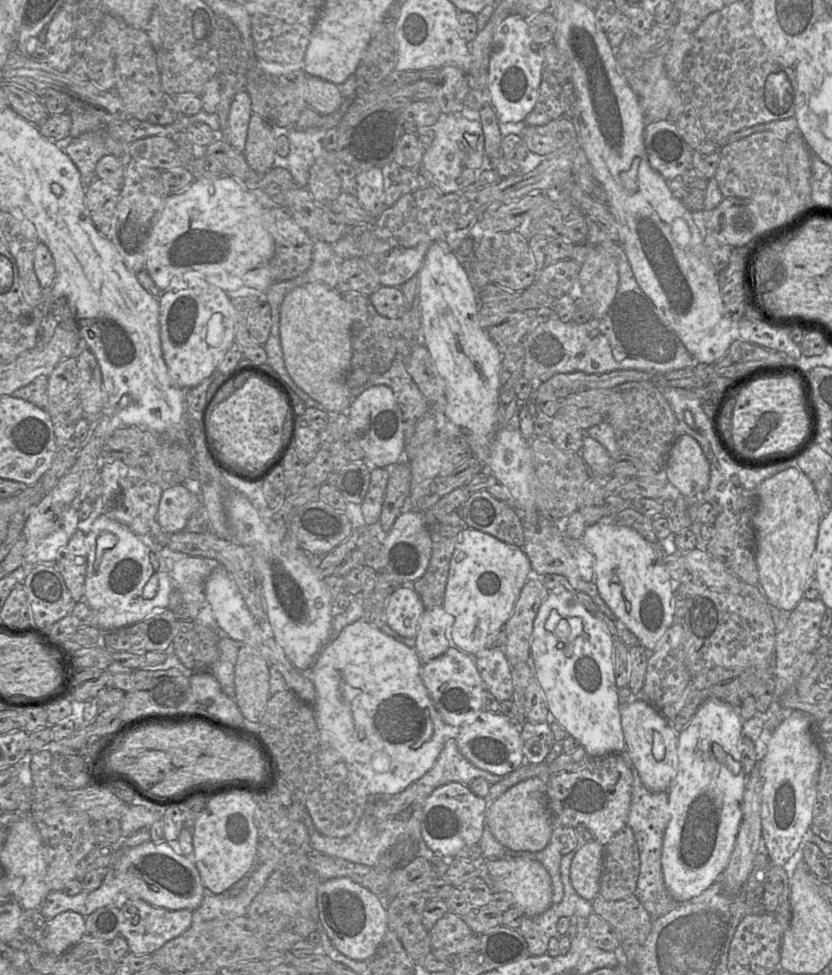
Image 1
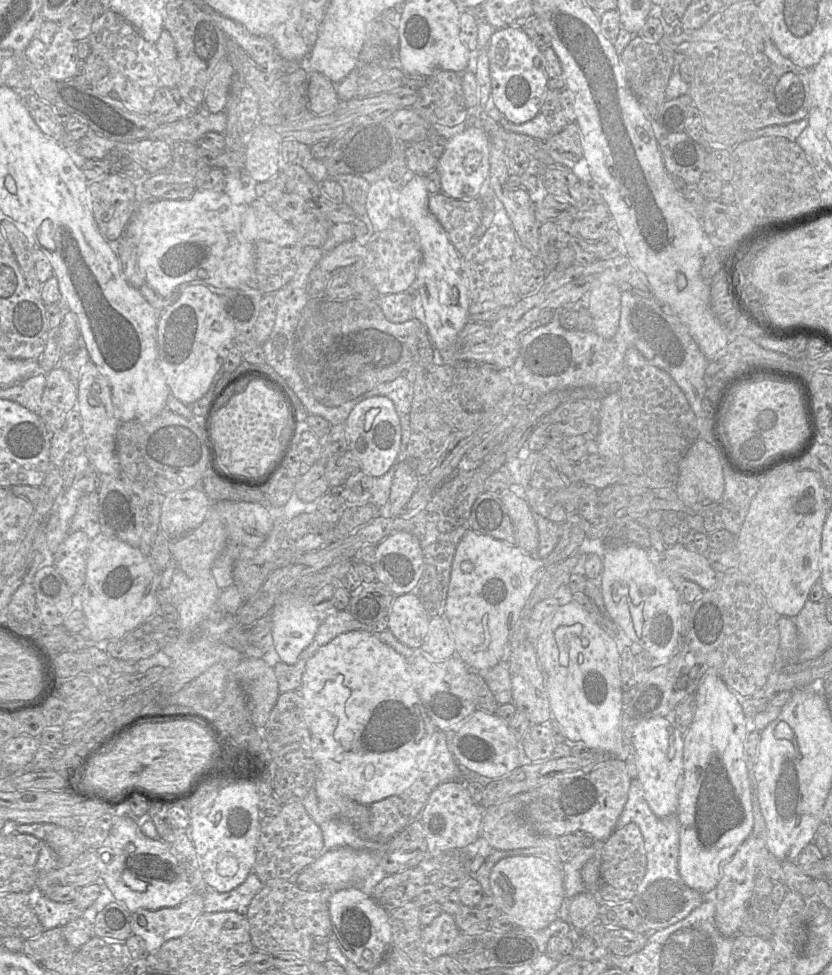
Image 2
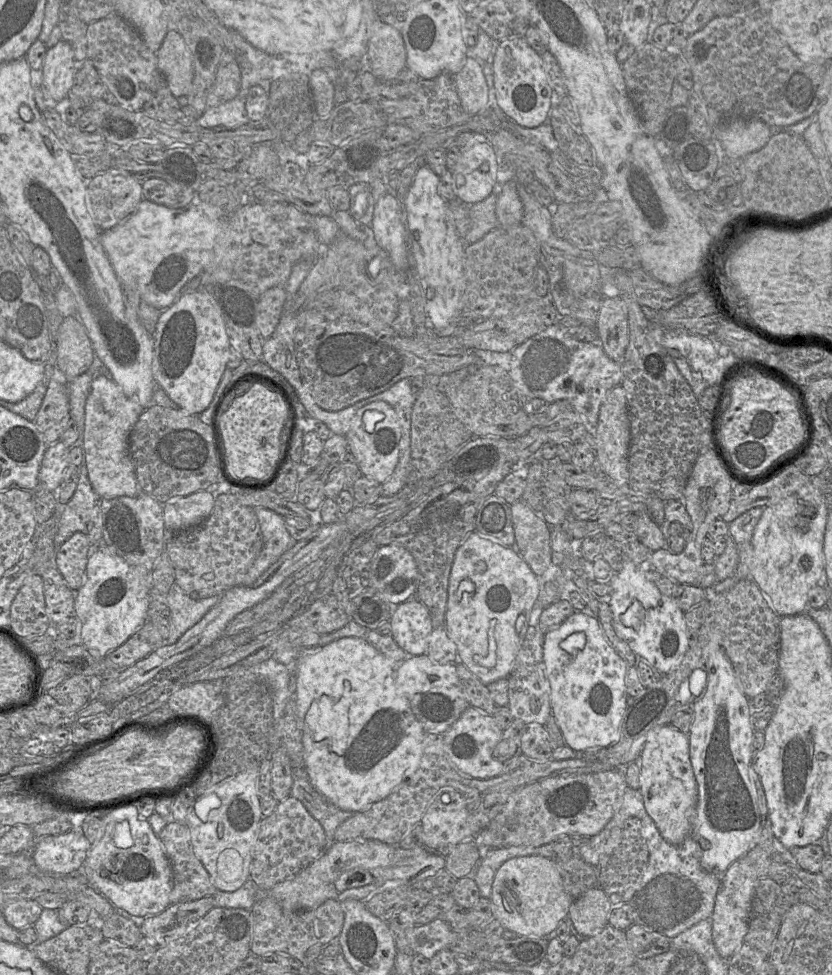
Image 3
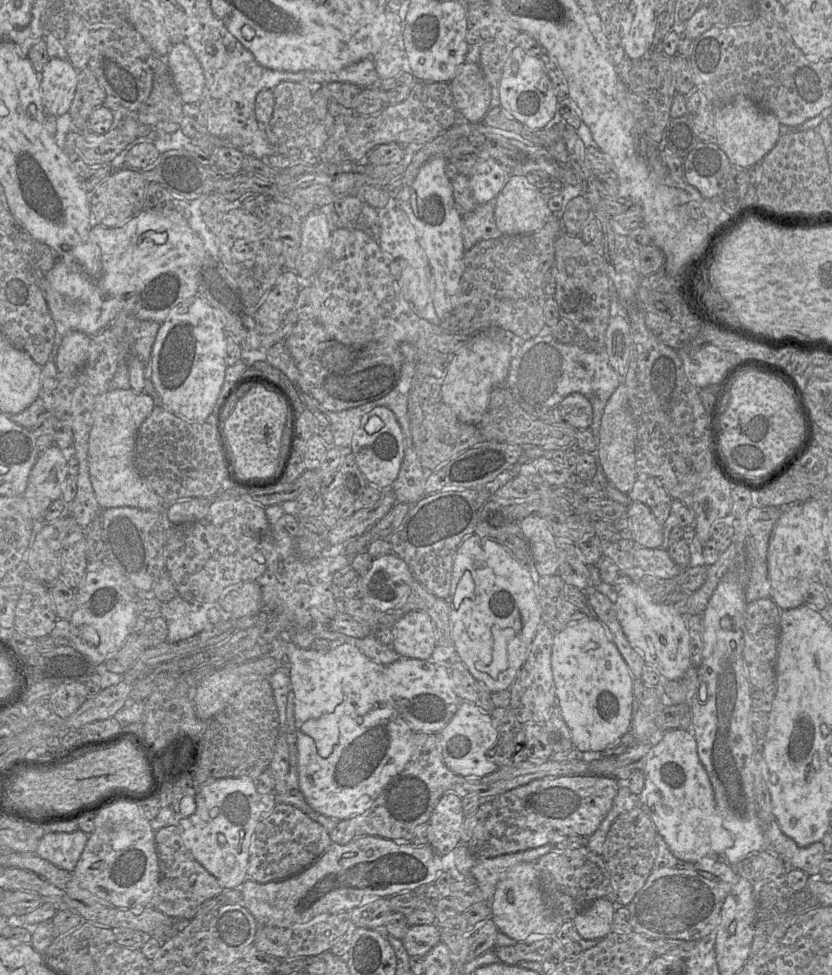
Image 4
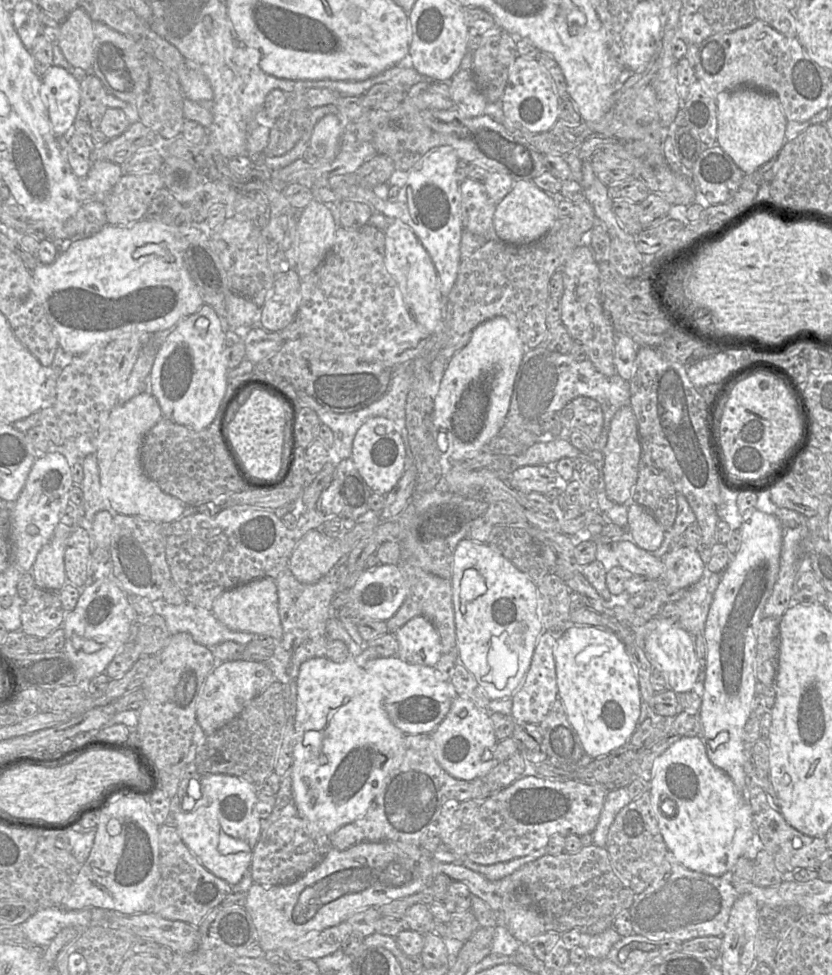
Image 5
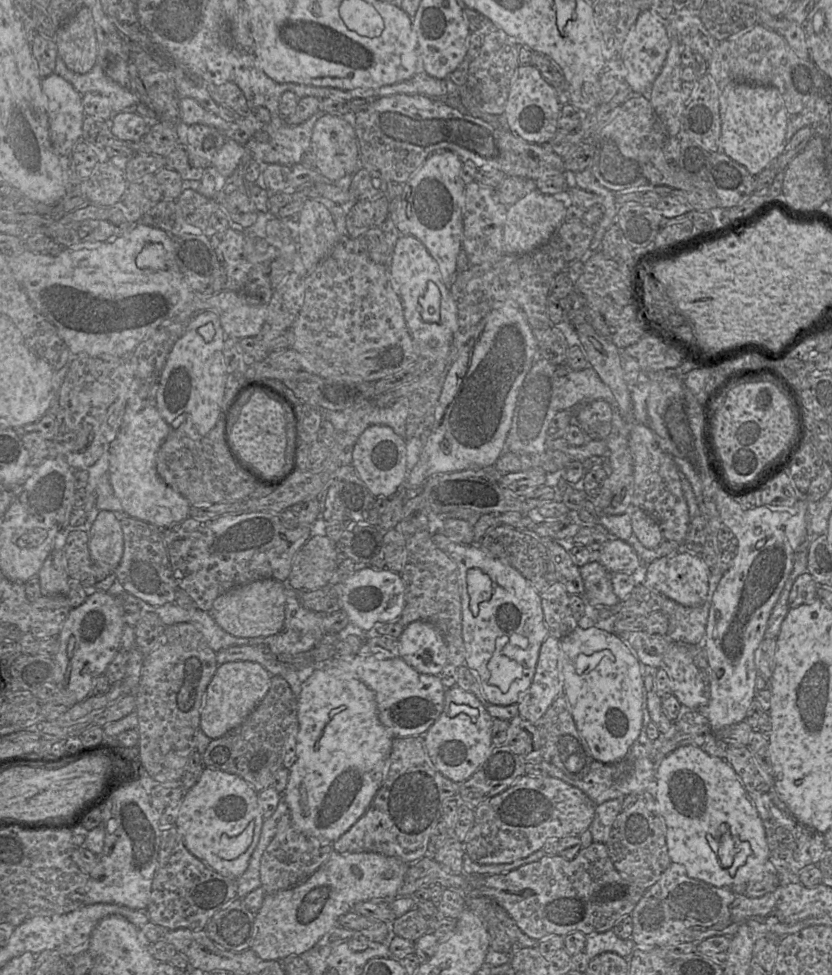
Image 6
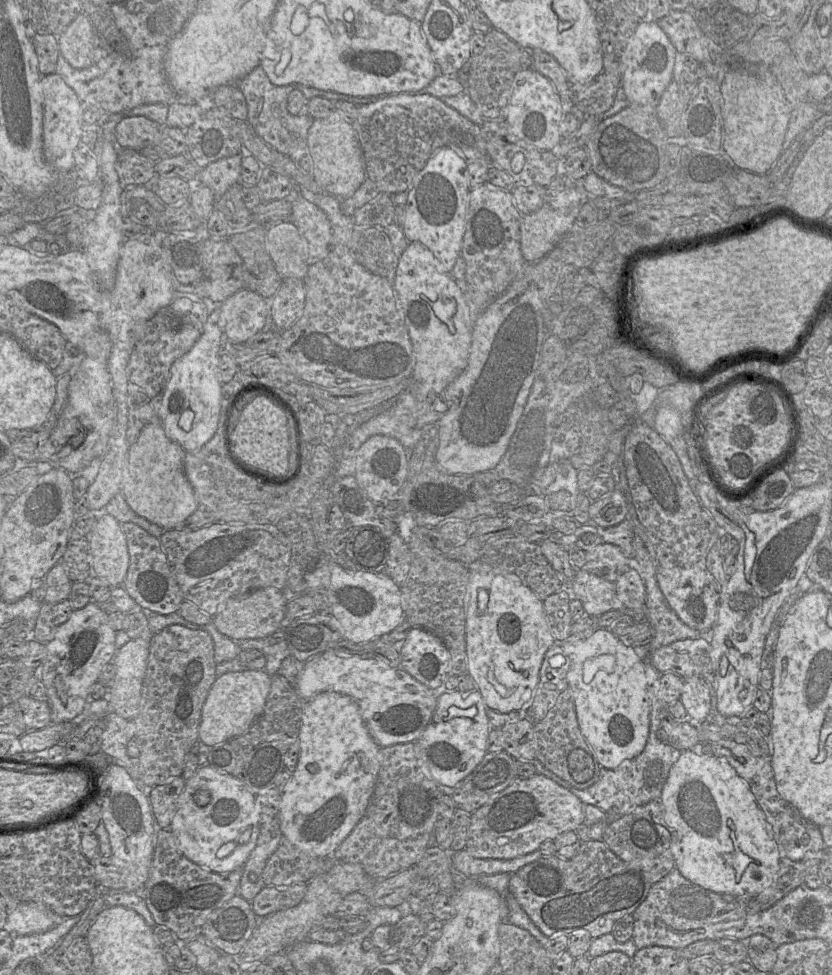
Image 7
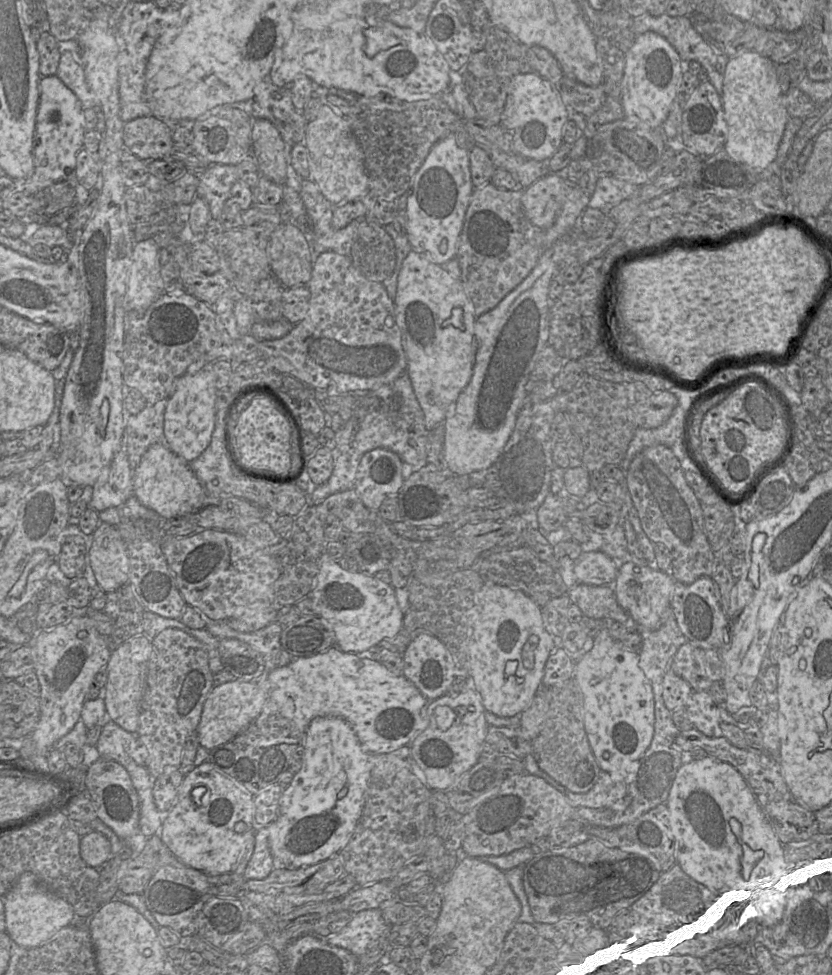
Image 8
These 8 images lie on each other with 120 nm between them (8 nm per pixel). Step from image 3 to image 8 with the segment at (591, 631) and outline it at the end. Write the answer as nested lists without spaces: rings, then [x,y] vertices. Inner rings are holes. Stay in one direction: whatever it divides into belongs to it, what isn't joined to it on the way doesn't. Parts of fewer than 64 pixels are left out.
[[[604,627],[597,635],[593,638],[593,647],[590,651],[583,654],[573,665],[573,679],[577,682],[582,695],[583,695],[583,722],[584,728],[587,734],[589,744],[592,752],[601,770],[605,772],[614,772],[620,769],[626,769],[631,763],[641,760],[646,751],[648,750],[653,735],[655,725],[655,710],[654,710],[654,696],[650,682],[646,678],[644,672],[639,666],[639,653],[627,650],[625,647],[620,645],[619,642],[614,640],[607,627]]]

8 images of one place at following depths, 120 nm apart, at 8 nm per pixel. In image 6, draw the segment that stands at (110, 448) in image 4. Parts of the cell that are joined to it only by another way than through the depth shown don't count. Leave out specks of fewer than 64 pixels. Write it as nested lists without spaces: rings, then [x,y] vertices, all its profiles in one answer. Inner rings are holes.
[[[151,405],[125,421],[108,450],[109,481],[124,514],[160,529],[171,528],[190,516],[189,501],[168,486],[156,469],[157,452],[171,431],[156,406]]]

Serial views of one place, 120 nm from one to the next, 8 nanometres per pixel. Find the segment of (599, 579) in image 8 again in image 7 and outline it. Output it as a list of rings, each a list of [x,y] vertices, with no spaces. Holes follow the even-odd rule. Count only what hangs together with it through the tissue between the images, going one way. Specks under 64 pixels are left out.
[[[603,542],[586,551],[586,562],[582,569],[616,582],[629,569],[628,558],[616,545]]]

